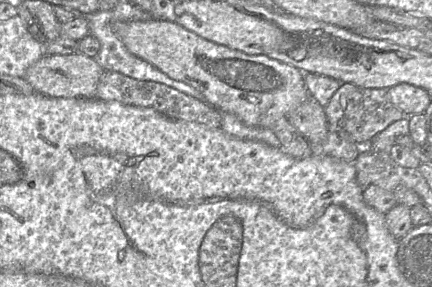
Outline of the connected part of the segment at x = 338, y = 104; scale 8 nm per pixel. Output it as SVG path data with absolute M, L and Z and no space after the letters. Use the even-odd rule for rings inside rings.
M350 83L342 84L324 107L329 130L347 134L359 144L367 144L391 123L403 119L405 114L390 100L386 88L363 88Z

